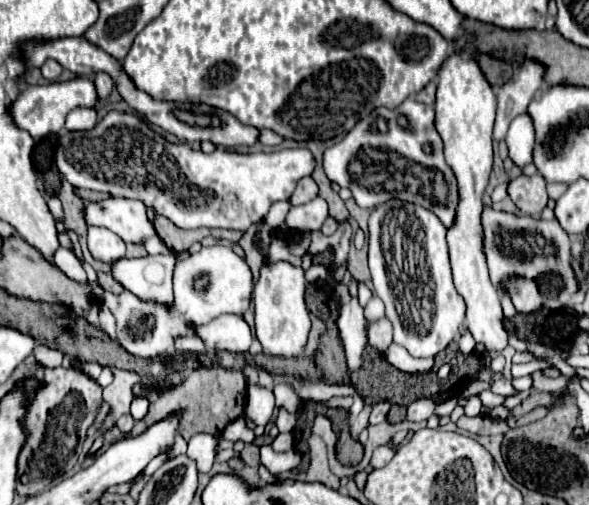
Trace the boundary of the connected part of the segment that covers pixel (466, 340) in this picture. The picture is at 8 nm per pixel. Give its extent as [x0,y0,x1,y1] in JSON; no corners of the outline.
[457,330,476,355]

